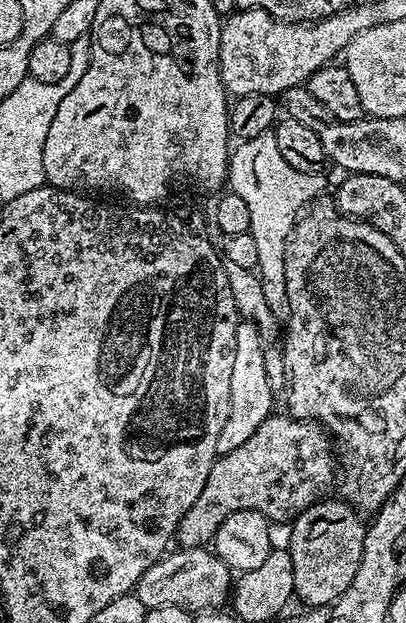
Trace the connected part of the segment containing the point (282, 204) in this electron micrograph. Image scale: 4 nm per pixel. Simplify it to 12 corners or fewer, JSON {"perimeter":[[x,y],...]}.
{"perimeter":[[272,130],[239,141],[227,183],[250,210],[262,294],[288,303],[284,257],[325,177],[294,170]]}

